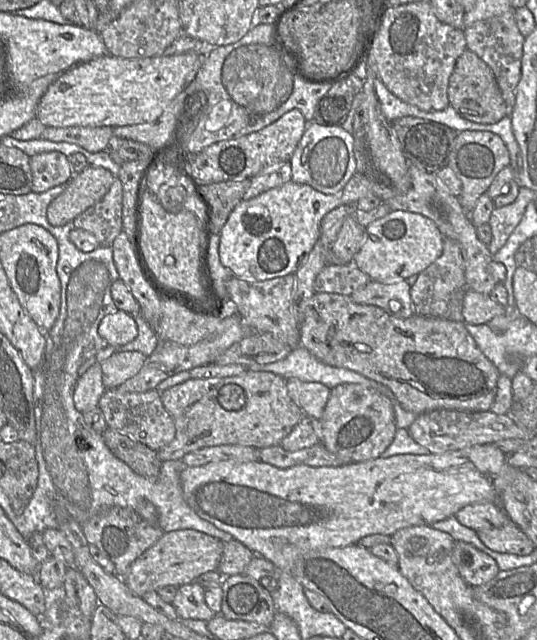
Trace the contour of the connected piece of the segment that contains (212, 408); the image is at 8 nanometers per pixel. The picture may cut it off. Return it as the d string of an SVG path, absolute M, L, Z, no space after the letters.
M248 369L239 376L191 378L161 392L161 400L175 424L174 439L157 451L162 462L217 445L277 446L304 415L288 394L287 380L269 371Z

